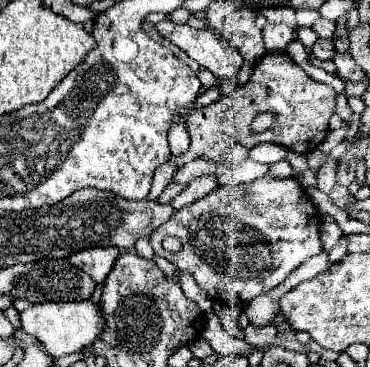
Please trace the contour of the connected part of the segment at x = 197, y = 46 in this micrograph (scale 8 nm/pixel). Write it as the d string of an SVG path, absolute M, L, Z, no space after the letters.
M168 19L156 25L162 37L170 43L178 45L190 59L194 59L200 67L214 73L218 79L234 79L236 71L242 67L242 57L236 49L228 47L220 35L208 29L192 29L186 23L176 25Z

